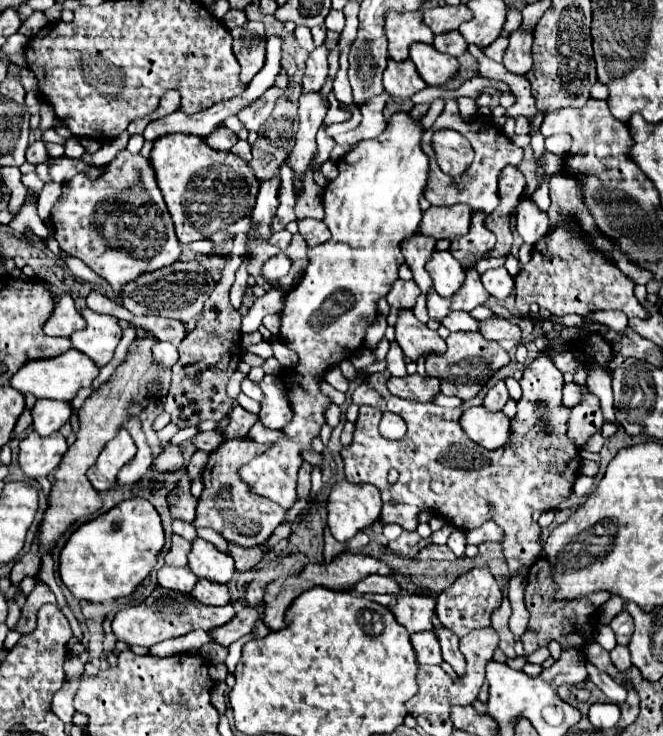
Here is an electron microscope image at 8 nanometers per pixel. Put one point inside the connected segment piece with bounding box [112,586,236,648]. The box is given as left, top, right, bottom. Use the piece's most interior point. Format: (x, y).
(165, 614)

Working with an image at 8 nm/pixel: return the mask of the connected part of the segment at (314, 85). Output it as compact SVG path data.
M320 46L316 50L310 52L308 60L306 60L306 72L302 78L302 94L310 92L310 90L320 90L326 82L326 74L328 74L328 48Z

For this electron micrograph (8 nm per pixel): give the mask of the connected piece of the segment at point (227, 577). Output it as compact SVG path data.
M196 538L192 542L192 552L188 554L188 566L198 578L206 578L216 584L228 584L234 578L232 556L218 552L214 544L202 538Z

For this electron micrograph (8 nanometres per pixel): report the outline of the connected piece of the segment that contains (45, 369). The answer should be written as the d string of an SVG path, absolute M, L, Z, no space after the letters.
M70 348L66 354L50 358L50 360L36 360L22 366L12 376L12 386L22 394L34 394L36 398L52 398L52 400L72 400L80 388L92 386L94 378L98 376L100 368L86 356L80 354L76 348Z

